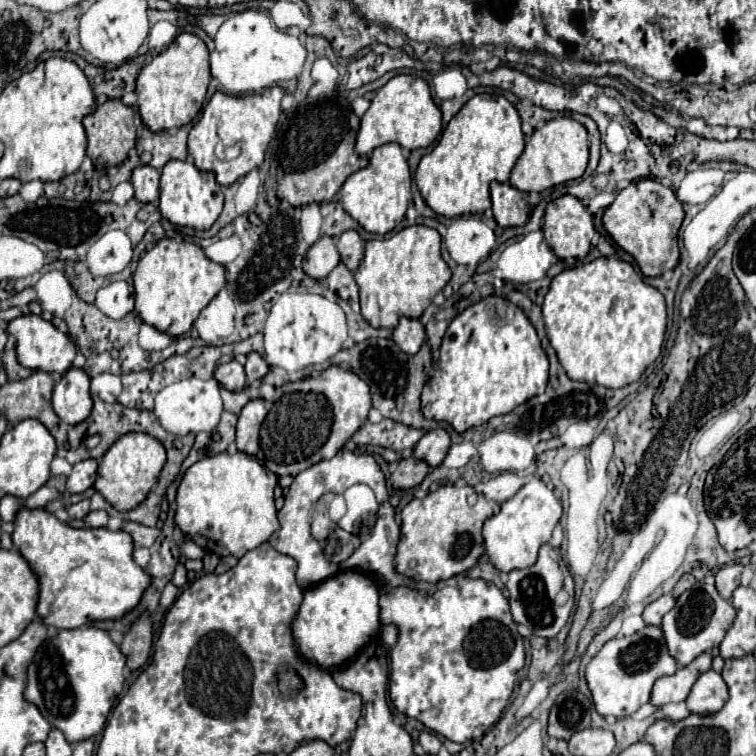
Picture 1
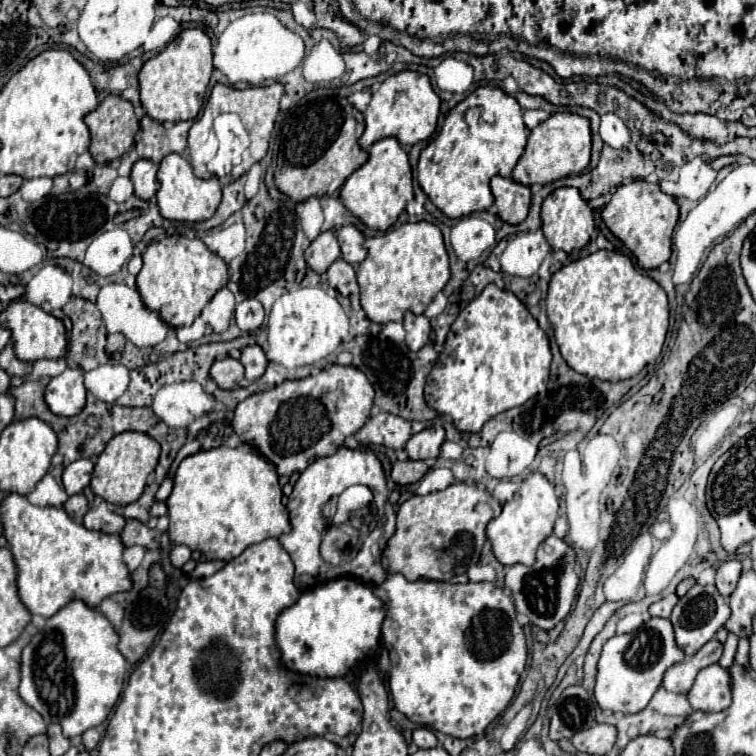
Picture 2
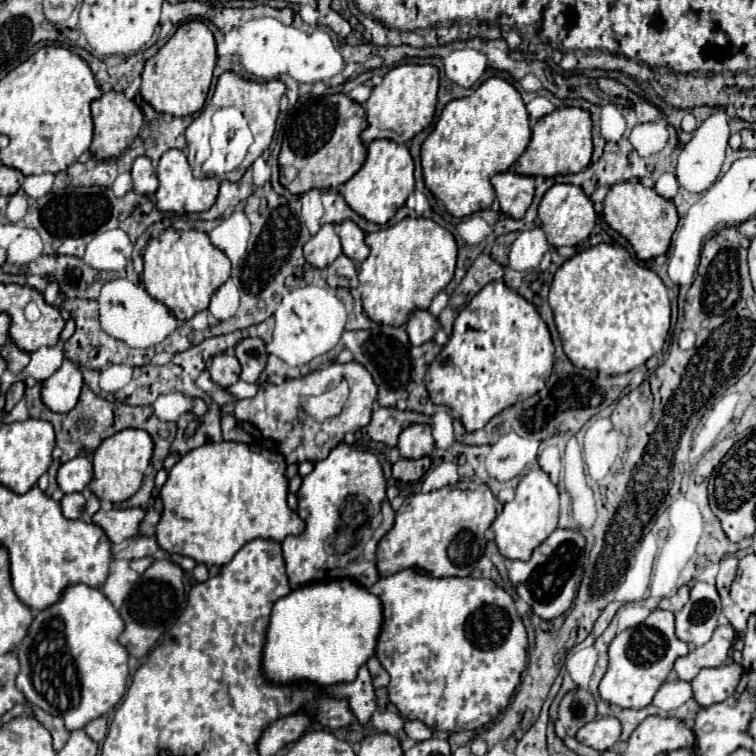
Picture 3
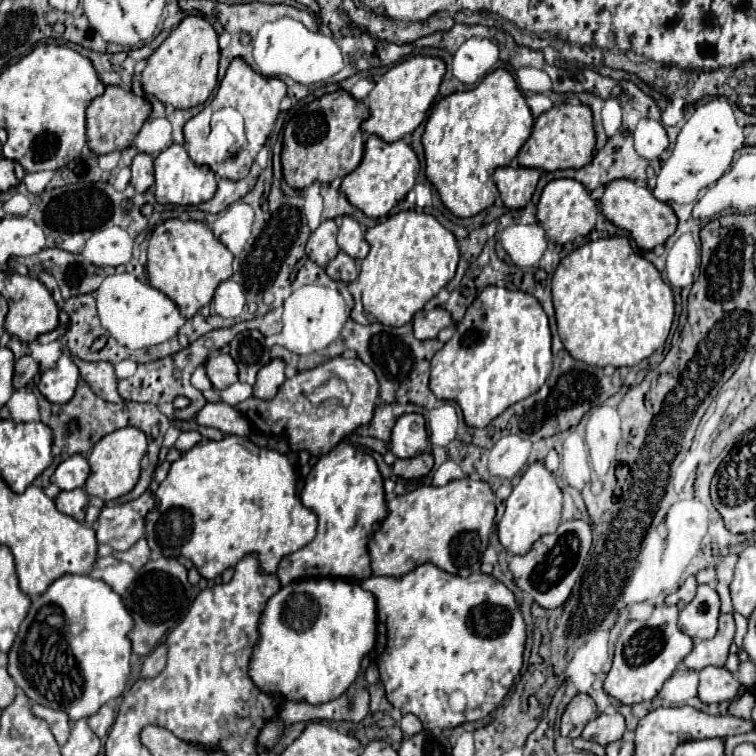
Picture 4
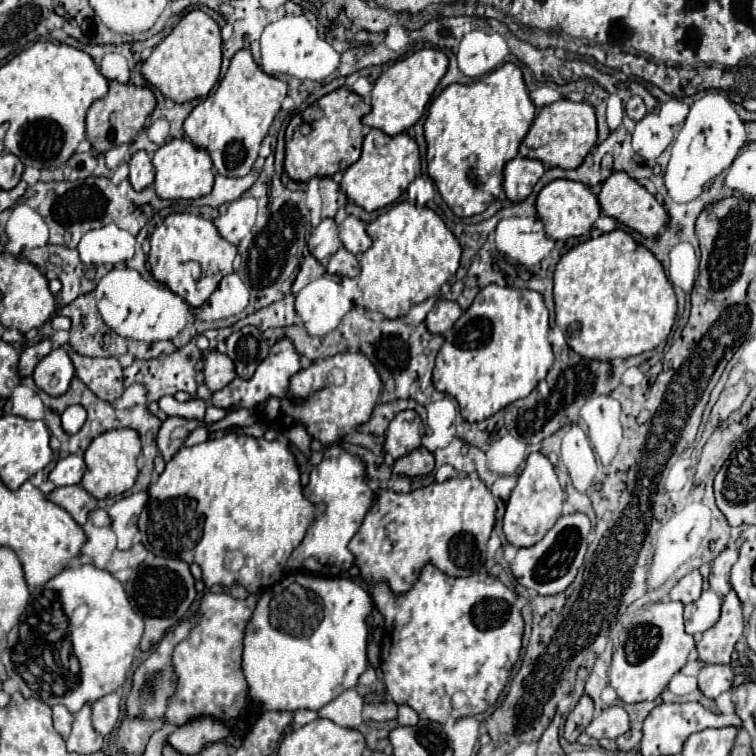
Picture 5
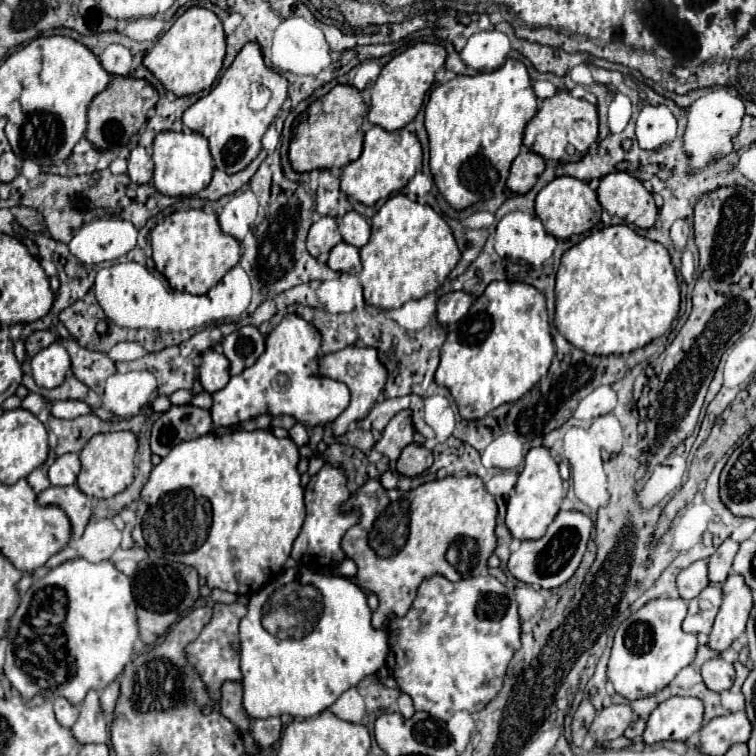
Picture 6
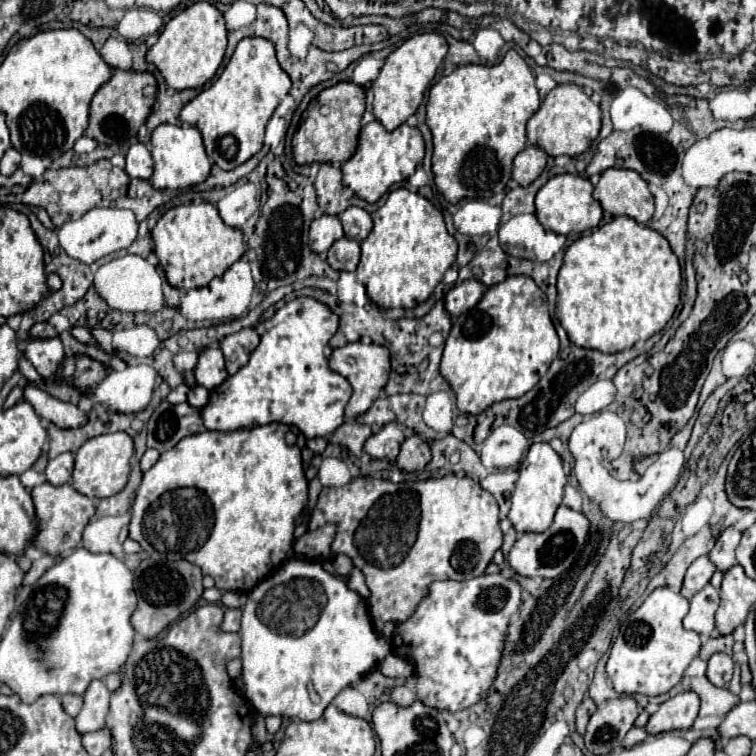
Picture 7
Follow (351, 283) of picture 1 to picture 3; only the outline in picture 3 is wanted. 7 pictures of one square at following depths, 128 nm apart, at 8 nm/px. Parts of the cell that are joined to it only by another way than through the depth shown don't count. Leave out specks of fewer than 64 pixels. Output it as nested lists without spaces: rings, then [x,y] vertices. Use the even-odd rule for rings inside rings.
[[[340,254],[330,266],[328,266],[328,276],[326,276],[328,284],[338,288],[356,288],[358,286],[358,272],[356,272],[356,264],[346,256]]]

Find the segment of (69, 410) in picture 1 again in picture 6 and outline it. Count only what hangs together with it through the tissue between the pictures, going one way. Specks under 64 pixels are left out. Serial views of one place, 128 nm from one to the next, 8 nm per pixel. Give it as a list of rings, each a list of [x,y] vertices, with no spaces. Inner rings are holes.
[[[60,342],[50,344],[30,358],[32,376],[38,386],[56,388],[64,382],[66,370],[70,368],[70,356]]]

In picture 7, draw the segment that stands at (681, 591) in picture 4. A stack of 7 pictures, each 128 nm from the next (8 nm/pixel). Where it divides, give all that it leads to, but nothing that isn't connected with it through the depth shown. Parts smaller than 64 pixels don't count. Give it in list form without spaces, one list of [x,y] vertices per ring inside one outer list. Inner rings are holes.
[[[700,556],[698,560],[694,560],[692,566],[686,572],[682,594],[686,598],[692,598],[692,594],[700,592],[700,588],[704,588],[710,582],[710,578],[712,578],[714,572],[716,572],[716,566],[710,562],[708,556]]]

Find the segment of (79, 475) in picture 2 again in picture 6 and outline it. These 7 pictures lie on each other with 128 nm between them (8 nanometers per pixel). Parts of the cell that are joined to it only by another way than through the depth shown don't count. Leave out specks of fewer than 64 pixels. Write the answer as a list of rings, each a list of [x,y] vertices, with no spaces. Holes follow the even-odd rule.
[[[64,454],[64,456],[58,456],[56,462],[50,466],[48,478],[52,486],[70,486],[76,482],[78,472],[80,472],[78,454]]]

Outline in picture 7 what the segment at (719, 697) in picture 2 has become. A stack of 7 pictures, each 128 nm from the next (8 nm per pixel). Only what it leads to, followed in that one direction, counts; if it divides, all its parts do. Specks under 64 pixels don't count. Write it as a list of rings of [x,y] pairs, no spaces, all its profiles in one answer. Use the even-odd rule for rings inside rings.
[[[718,652],[708,660],[706,676],[714,686],[728,686],[732,678],[732,668],[734,668],[734,660],[728,654]]]

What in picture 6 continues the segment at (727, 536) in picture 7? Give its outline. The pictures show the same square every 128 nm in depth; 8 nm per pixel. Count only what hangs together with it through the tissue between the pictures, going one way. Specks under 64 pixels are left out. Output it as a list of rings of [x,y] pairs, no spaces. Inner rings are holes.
[[[726,538],[718,550],[710,556],[710,570],[708,570],[708,578],[710,582],[724,582],[730,574],[730,568],[732,568],[732,560],[738,552],[738,542],[732,540],[732,538]]]

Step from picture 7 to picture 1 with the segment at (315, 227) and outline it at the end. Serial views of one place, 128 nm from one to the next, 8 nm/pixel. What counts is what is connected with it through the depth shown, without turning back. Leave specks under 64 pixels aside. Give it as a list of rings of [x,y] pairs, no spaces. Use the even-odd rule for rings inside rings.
[[[322,236],[304,256],[304,272],[314,280],[324,280],[340,262],[340,254],[332,236]]]

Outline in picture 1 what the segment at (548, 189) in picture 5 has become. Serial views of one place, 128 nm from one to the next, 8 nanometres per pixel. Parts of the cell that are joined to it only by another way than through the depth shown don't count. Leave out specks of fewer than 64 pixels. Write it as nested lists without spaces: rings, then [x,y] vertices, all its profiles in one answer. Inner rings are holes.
[[[564,194],[546,206],[542,232],[554,254],[562,260],[584,258],[590,250],[590,240],[596,234],[592,214],[570,194]]]

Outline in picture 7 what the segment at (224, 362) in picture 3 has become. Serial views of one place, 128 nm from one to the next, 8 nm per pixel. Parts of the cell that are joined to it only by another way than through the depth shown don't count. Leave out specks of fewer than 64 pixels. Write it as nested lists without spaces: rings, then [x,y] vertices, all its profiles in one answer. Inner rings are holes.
[[[204,348],[198,356],[198,364],[194,368],[196,382],[208,390],[222,384],[228,376],[224,368],[224,356],[220,348]]]

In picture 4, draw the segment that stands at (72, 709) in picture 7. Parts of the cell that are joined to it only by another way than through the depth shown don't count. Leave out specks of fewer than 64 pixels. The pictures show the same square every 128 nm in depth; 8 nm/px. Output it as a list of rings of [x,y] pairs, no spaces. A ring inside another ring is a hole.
[[[32,704],[32,712],[34,716],[40,716],[48,722],[52,734],[56,736],[56,742],[60,746],[66,744],[68,740],[68,734],[70,734],[70,718],[64,710],[54,710],[54,708],[46,708],[46,706],[40,706],[40,704]]]

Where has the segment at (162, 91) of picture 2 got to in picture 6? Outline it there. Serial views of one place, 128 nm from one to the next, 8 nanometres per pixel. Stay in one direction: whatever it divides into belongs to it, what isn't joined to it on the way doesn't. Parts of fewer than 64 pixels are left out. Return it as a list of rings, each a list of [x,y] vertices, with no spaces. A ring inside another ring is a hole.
[[[192,6],[176,18],[168,32],[158,38],[154,48],[144,56],[144,66],[162,82],[166,90],[174,92],[176,96],[198,94],[212,86],[222,68],[226,52],[224,38],[226,36],[220,18],[208,8]]]

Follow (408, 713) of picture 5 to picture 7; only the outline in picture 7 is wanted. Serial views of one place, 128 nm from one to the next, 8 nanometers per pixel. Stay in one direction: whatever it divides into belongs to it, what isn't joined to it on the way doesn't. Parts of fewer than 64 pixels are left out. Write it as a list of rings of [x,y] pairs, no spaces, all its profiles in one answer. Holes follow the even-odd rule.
[[[396,686],[396,688],[392,688],[390,698],[392,698],[392,702],[396,702],[396,704],[400,704],[400,706],[408,706],[408,704],[412,704],[412,700],[414,700],[416,696],[414,696],[414,692],[410,692],[406,686]]]

